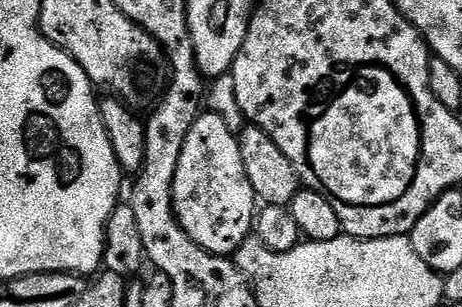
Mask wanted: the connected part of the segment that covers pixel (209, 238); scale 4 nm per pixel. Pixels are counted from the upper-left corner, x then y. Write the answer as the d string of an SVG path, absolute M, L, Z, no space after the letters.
M203 112L195 120L191 132L187 132L187 140L183 140L183 152L179 156L179 166L175 168L173 207L183 232L195 244L199 244L199 248L214 256L236 255L238 248L254 233L259 203L251 188L251 180L247 180L247 171L243 169L243 156L239 156L237 134L217 114Z

